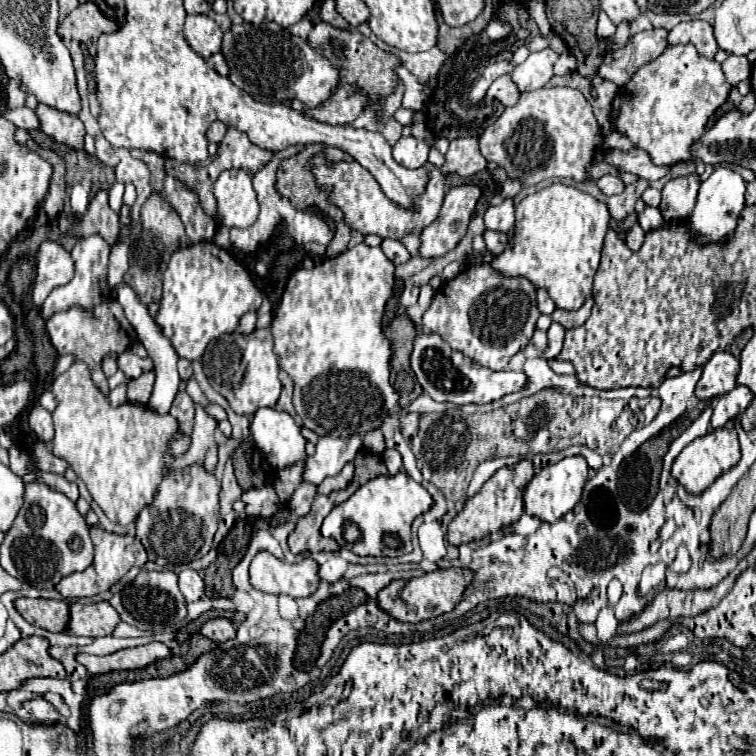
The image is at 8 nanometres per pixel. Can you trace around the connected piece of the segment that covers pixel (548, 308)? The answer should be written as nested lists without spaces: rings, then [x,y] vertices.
[[[537,289],[537,307],[545,315],[551,315],[555,311],[555,303],[551,301],[551,297],[549,297],[549,293],[545,289]]]

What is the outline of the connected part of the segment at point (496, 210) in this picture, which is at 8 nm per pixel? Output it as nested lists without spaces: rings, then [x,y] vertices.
[[[505,199],[501,205],[491,205],[485,211],[485,227],[491,231],[501,231],[507,233],[513,223],[515,223],[515,215],[513,215],[513,201]]]

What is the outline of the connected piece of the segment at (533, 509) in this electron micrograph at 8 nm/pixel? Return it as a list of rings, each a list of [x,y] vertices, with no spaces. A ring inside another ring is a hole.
[[[573,455],[573,457],[565,457],[557,463],[549,463],[525,487],[525,493],[523,493],[525,513],[533,515],[533,517],[537,517],[545,523],[559,521],[581,499],[581,491],[583,491],[585,481],[587,481],[587,461],[585,461],[585,457]]]

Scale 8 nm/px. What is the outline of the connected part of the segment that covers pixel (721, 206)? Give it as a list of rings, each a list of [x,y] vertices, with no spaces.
[[[717,165],[715,171],[711,173],[709,179],[705,179],[699,187],[699,195],[697,195],[697,205],[693,209],[691,215],[691,231],[701,235],[701,241],[723,241],[727,239],[727,235],[733,233],[737,217],[741,213],[741,209],[745,207],[745,181],[739,173],[735,173],[729,167]]]

